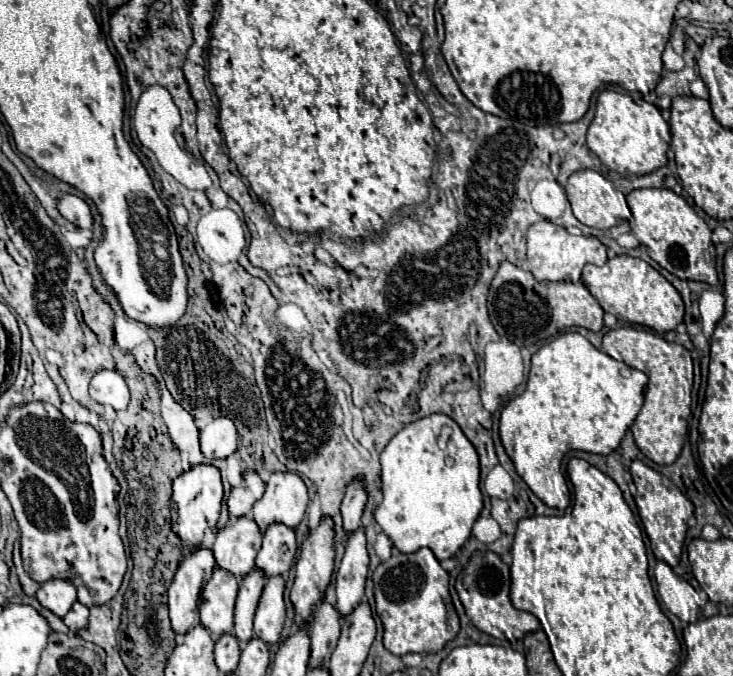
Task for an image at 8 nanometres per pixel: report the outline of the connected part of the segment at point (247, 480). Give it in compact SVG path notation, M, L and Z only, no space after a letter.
M247 470L243 474L243 482L237 488L231 488L229 494L229 514L233 516L245 516L251 512L253 504L263 496L265 492L265 482L255 470Z

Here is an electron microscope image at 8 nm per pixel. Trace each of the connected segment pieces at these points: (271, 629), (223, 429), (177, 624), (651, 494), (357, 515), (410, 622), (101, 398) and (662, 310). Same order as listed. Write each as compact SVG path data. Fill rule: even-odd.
M281 574L269 576L259 600L259 608L255 612L255 626L253 626L255 638L265 640L267 644L277 642L281 636L281 628L285 622L283 592L285 592L285 578Z
M219 416L213 418L203 430L201 430L201 450L207 460L213 458L227 458L237 448L237 430L231 418Z
M197 546L191 554L183 556L175 578L167 590L169 618L177 634L187 632L199 624L199 598L205 580L209 580L215 566L215 556L209 548Z
M633 460L631 476L637 486L637 494L635 494L637 510L639 510L643 528L649 536L655 558L667 562L669 566L677 566L681 550L683 550L683 540L685 540L685 532L689 526L689 518L693 516L693 504L681 494L681 490L669 478L645 466L641 460Z
M353 478L345 490L345 498L341 502L343 526L347 532L353 532L361 526L361 516L367 504L367 488L361 478Z
M429 548L413 554L397 554L381 562L373 572L375 582L375 610L383 622L383 644L389 652L403 656L409 652L439 652L453 632L447 622L447 608L441 590L449 586L449 574Z
M99 370L91 380L91 398L99 404L109 404L115 410L125 410L129 404L129 388L117 370Z
M615 256L603 266L587 264L583 268L583 284L601 304L601 308L619 320L653 328L655 332L675 330L683 322L683 300L679 292L651 264L641 258Z

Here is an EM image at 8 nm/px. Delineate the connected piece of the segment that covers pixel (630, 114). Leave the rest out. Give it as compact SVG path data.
M613 90L599 94L595 118L587 130L587 146L609 170L621 176L651 174L653 170L667 164L669 142L669 124L653 104L645 100L635 102L629 94Z

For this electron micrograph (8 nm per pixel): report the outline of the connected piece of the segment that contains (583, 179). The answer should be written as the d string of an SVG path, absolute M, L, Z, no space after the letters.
M577 170L569 176L565 192L575 218L589 228L621 224L621 203L615 186L595 170Z

